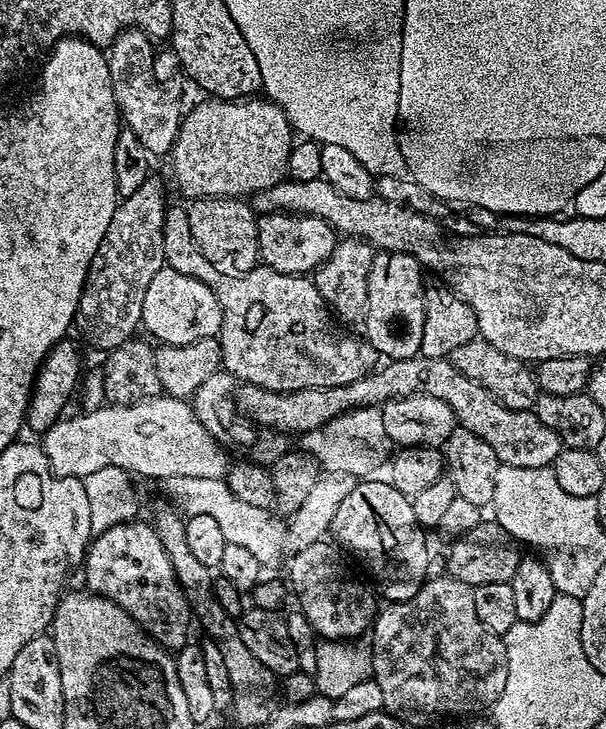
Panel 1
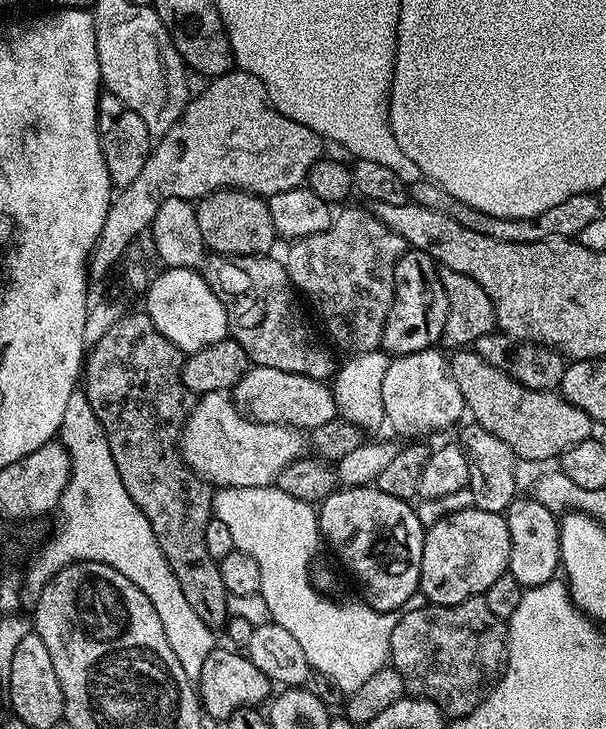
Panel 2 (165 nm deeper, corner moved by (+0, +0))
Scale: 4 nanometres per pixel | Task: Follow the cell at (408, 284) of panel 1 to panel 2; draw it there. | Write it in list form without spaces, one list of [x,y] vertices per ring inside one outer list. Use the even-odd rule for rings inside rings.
[[[405,251],[396,267],[396,293],[384,327],[383,351],[397,357],[439,345],[447,314],[446,290],[439,281],[436,261],[425,252]]]

